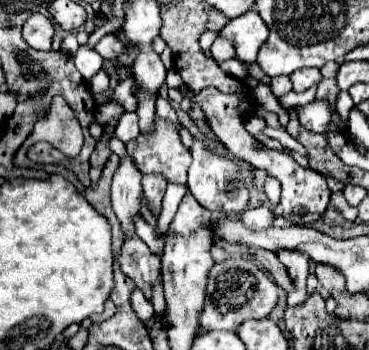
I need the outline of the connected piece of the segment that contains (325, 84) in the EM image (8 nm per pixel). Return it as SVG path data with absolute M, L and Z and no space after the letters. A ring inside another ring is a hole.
M322 80L318 84L316 98L328 98L334 104L336 102L336 96L338 96L338 84L336 84L336 80Z

